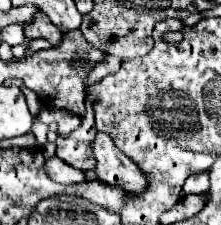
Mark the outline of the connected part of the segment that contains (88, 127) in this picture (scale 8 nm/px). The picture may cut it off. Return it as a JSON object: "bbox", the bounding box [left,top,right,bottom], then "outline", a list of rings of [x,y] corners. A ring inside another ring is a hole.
{"bbox":[56,96,96,170],"outline":[[[88,96],[86,102],[86,114],[82,116],[82,126],[74,130],[70,136],[56,140],[56,156],[64,160],[66,164],[78,168],[78,170],[92,170],[92,152],[88,152],[88,144],[92,144],[92,136],[96,136],[94,128],[94,112],[92,112],[94,96]]]}

